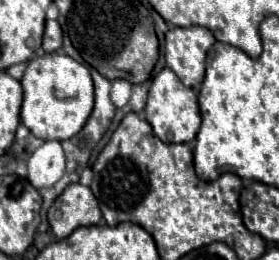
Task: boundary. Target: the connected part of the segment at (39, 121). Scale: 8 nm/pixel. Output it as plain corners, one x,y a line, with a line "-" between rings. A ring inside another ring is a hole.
49,53
31,59
27,63
25,77
21,83
25,91
21,123
43,141
71,139
83,129
93,111
93,81
89,67
85,63
71,59
65,53

